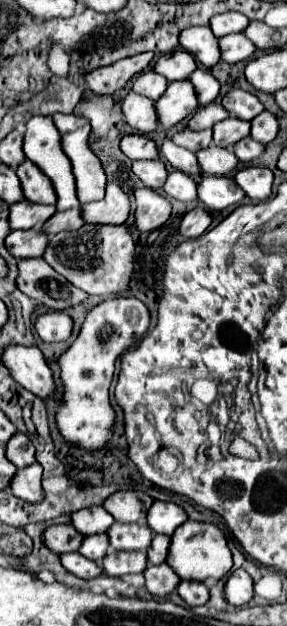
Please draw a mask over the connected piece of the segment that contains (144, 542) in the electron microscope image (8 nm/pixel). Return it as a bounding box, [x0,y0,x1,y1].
[107,523,153,551]

